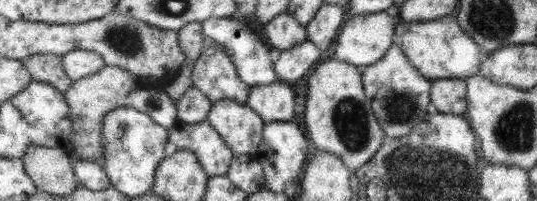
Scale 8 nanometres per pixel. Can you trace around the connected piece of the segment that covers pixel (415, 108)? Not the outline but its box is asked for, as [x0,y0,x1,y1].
[360,41,432,138]

